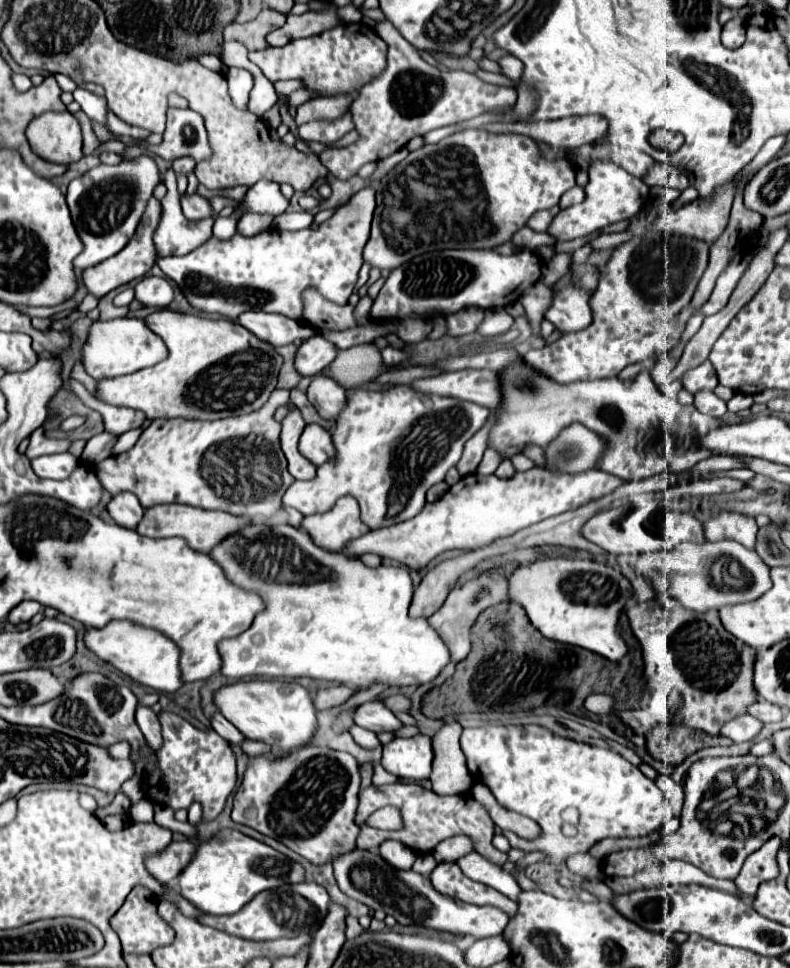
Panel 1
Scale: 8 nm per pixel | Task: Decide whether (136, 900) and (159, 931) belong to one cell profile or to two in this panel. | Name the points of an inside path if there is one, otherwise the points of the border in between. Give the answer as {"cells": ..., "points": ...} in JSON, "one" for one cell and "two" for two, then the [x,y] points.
{"cells":"one","points":[[146,914]]}

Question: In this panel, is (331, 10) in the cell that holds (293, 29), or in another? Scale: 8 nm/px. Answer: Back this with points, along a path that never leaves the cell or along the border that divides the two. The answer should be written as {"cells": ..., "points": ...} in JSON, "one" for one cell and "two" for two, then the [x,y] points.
{"cells":"one","points":[[313,18]]}

